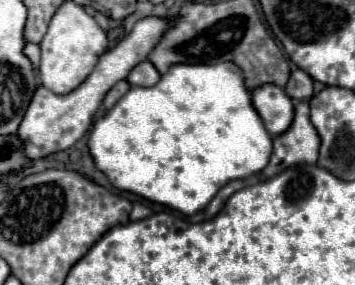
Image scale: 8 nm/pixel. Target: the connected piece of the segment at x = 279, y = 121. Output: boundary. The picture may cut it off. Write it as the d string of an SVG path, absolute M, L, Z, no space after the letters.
M261 86L259 90L253 90L253 104L263 118L267 132L273 138L277 138L289 130L293 116L295 116L295 108L283 88Z

